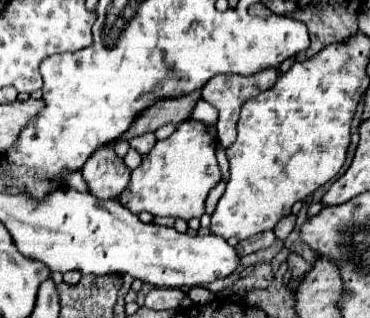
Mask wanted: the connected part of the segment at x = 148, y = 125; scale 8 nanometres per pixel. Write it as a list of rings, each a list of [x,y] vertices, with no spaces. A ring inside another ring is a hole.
[[[195,90],[193,94],[181,96],[181,98],[169,98],[169,100],[157,102],[153,108],[145,110],[139,118],[135,118],[129,132],[125,134],[125,140],[139,134],[155,132],[165,124],[179,124],[187,120],[191,116],[191,108],[195,108],[199,98],[201,98],[201,90]]]

